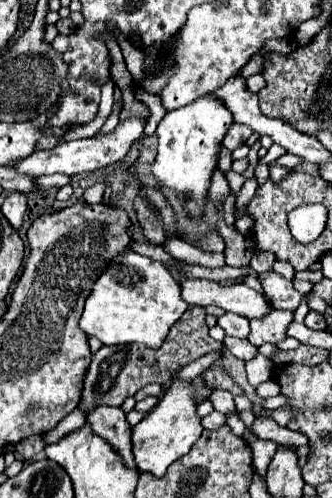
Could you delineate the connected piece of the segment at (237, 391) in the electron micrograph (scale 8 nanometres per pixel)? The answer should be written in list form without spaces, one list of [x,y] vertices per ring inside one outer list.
[[[211,365],[211,367],[205,371],[205,377],[207,377],[207,383],[209,383],[209,385],[215,385],[217,389],[229,389],[229,391],[233,393],[233,396],[244,395],[243,389],[237,387],[225,371],[217,369],[217,365]]]

